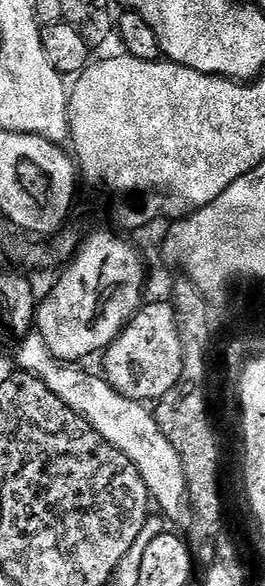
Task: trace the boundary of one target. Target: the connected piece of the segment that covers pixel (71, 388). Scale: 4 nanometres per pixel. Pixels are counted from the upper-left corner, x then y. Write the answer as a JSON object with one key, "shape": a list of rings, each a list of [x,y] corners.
{"shape":[[[29,333],[19,344],[16,361],[20,365],[17,366],[23,372],[32,373],[42,379],[42,383],[46,383],[46,387],[50,387],[50,391],[54,391],[54,395],[58,395],[58,399],[66,403],[66,407],[85,417],[94,427],[94,431],[98,431],[98,435],[106,439],[106,443],[118,447],[118,451],[122,451],[122,455],[126,455],[126,459],[130,459],[130,463],[138,467],[138,475],[142,475],[149,496],[171,524],[189,526],[192,521],[192,504],[185,468],[178,451],[158,427],[155,414],[149,406],[120,394],[99,372],[87,373],[80,369],[84,367],[79,364],[59,361],[50,351],[50,347],[46,347],[46,339],[42,339],[40,333]]]}

